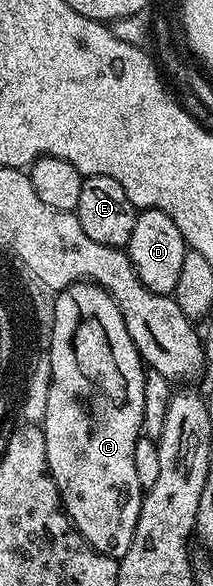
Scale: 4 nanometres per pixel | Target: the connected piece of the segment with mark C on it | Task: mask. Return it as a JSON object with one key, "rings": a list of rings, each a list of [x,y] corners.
{"rings":[[[55,296],[52,301],[52,320],[48,325],[50,345],[50,390],[48,391],[48,411],[44,411],[44,419],[40,428],[46,440],[46,458],[52,479],[62,496],[62,508],[70,517],[70,524],[77,529],[83,539],[98,553],[115,559],[121,559],[132,547],[132,535],[136,535],[136,519],[140,519],[140,507],[144,491],[140,487],[140,479],[136,479],[136,462],[132,455],[136,451],[138,438],[143,436],[142,416],[144,415],[144,395],[136,395],[136,403],[126,407],[118,405],[116,409],[102,409],[104,415],[90,415],[86,407],[72,407],[76,401],[68,401],[70,395],[64,383],[70,379],[76,381],[76,363],[70,351],[70,335],[74,327],[74,299]]]}

